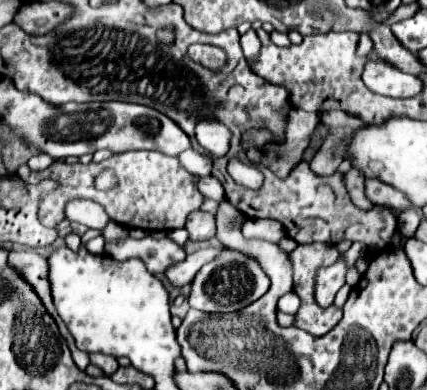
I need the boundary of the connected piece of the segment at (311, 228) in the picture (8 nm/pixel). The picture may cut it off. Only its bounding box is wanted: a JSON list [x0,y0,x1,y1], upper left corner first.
[211,156,397,252]

